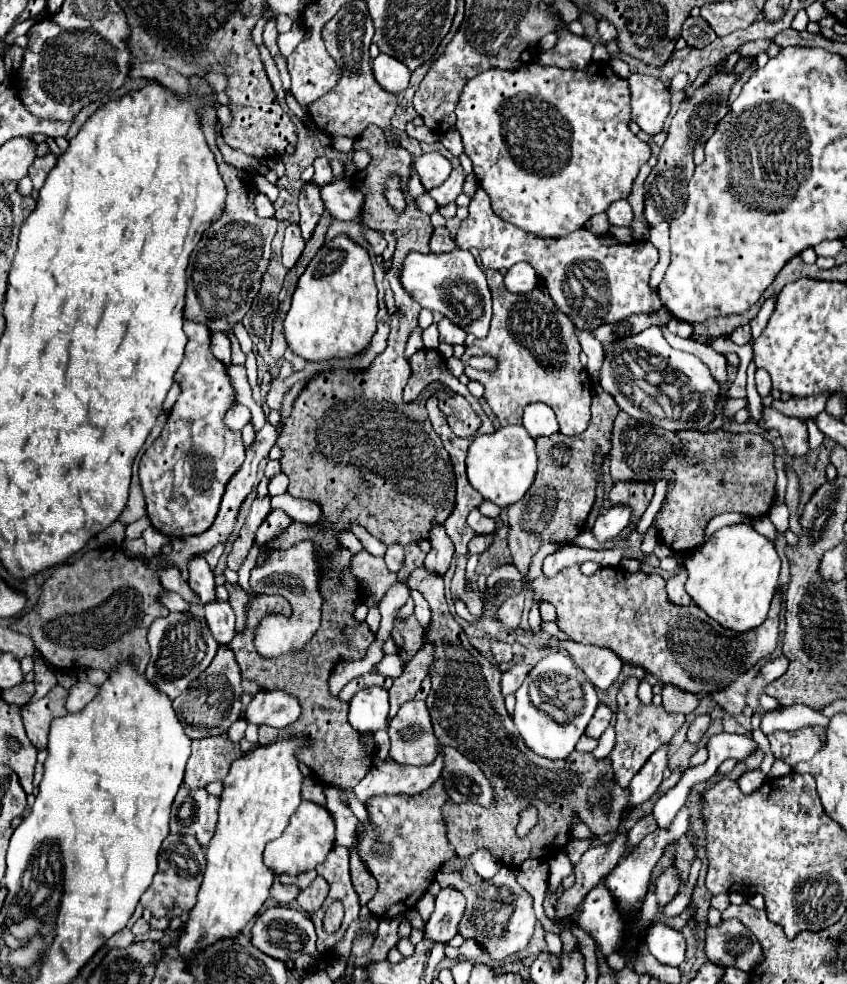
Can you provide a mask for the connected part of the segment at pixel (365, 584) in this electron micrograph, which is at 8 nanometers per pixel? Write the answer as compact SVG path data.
M362 551L354 555L354 561L352 561L352 573L360 583L366 605L378 603L384 597L386 589L399 582L397 574L388 571L384 559L380 561L374 561L374 559L376 559L374 555L370 555L368 551Z

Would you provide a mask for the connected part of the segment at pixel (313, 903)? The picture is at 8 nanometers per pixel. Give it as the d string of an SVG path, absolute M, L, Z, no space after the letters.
M316 877L312 883L310 883L310 887L306 887L306 889L302 889L300 891L300 895L298 895L298 903L300 903L300 907L310 915L310 913L316 913L320 907L322 907L322 903L324 903L324 899L328 897L328 883L326 883L326 879L324 877Z

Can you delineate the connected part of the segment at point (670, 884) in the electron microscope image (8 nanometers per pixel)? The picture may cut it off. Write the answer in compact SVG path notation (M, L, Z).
M670 867L658 881L656 881L656 889L658 889L658 905L660 909L670 903L678 891L678 875L674 871L674 867Z

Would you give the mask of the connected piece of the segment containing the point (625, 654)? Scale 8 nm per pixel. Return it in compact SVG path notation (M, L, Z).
M566 567L554 577L540 575L534 579L534 601L554 603L556 625L574 641L610 647L624 661L644 667L646 673L654 675L660 683L706 697L722 691L760 659L768 657L780 637L780 589L774 595L766 621L744 633L722 627L698 605L680 607L670 603L664 577L642 571L630 573L622 567L602 567L594 575L582 575L580 567Z

